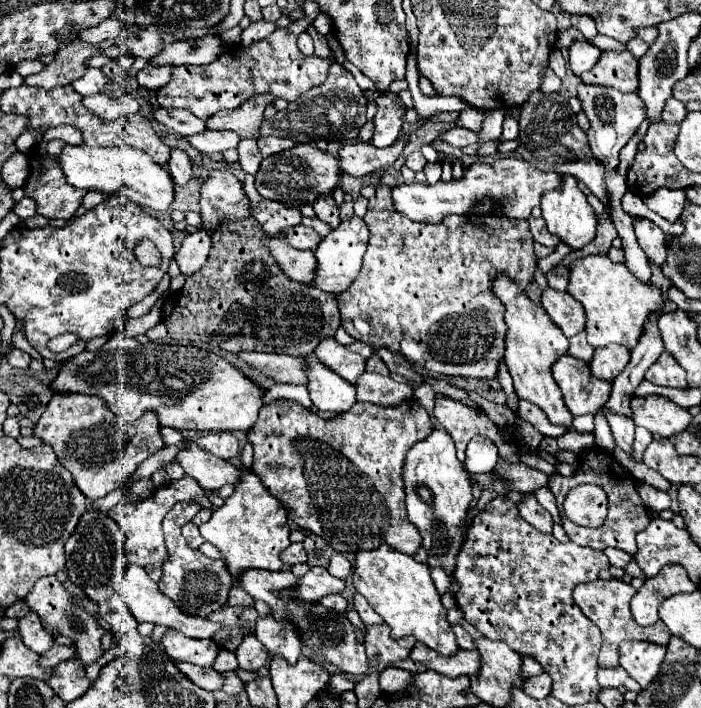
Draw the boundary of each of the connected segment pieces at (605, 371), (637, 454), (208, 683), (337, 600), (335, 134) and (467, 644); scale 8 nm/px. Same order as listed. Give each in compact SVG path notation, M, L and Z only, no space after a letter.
M600 347L594 353L594 359L590 363L592 375L612 381L628 363L630 351L626 347Z
M636 427L636 441L634 441L634 459L642 459L644 449L652 441L652 433L644 431L644 427Z
M176 661L180 671L184 675L188 675L188 679L192 679L192 683L196 683L198 687L204 687L206 691L218 691L224 685L224 675L218 673L212 667L198 667L192 663L184 663L184 661Z
M332 593L332 595L322 597L322 599L320 599L320 603L322 603L324 607L336 609L336 611L346 611L346 607L348 607L348 601L346 601L342 595L338 595L338 593Z
M340 63L332 65L328 79L312 91L300 95L296 103L288 103L284 111L278 111L272 121L264 119L262 135L280 135L296 139L296 143L324 141L352 141L358 137L360 127L366 123L366 99L358 87L354 75Z
M452 625L452 631L456 633L456 643L458 643L458 647L462 647L462 649L472 649L474 639L470 637L470 633L468 633L462 625Z

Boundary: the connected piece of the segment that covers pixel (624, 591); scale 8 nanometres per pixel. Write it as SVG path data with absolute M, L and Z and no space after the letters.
M596 579L592 583L580 583L574 587L574 601L582 609L582 613L600 629L602 633L602 649L598 655L600 667L618 667L618 649L622 641L648 641L654 645L668 645L670 631L664 627L662 621L658 621L654 627L640 627L634 623L630 615L630 599L636 593L636 589L630 583L624 583L620 579Z

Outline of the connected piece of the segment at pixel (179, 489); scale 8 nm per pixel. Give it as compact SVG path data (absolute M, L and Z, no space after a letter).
M182 477L182 479L170 481L168 485L158 487L150 497L146 497L142 501L120 503L110 511L110 517L116 519L116 523L120 525L120 529L126 535L124 549L126 549L126 555L128 555L130 563L140 565L140 567L146 567L146 565L162 567L168 561L168 551L166 551L166 545L164 545L164 535L162 535L160 523L162 523L164 515L168 513L168 507L172 507L174 503L184 501L184 499L192 499L192 501L200 503L204 509L212 509L212 503L210 503L206 491L192 477Z

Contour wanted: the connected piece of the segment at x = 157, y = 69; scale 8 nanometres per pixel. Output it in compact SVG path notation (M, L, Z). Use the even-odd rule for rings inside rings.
M148 65L136 75L136 79L138 79L140 87L158 91L160 87L164 87L170 81L172 71L174 71L174 65Z

